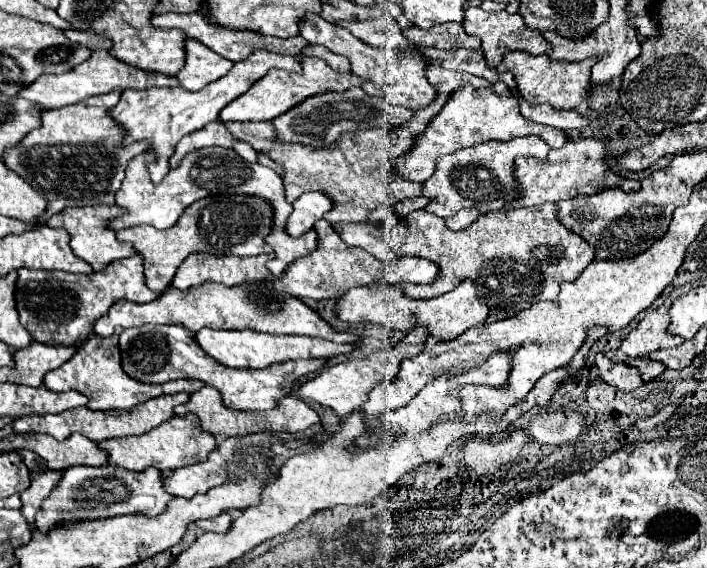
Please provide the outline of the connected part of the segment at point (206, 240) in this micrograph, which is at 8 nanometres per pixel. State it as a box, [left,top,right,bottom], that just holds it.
[116,195,272,291]

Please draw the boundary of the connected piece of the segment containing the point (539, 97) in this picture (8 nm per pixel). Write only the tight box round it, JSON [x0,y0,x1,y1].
[496,53,596,109]

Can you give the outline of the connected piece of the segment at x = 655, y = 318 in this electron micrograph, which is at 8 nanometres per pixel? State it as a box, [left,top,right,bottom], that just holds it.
[620,311,684,357]

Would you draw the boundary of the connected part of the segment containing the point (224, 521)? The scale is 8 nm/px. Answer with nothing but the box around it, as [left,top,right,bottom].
[196,513,232,533]

